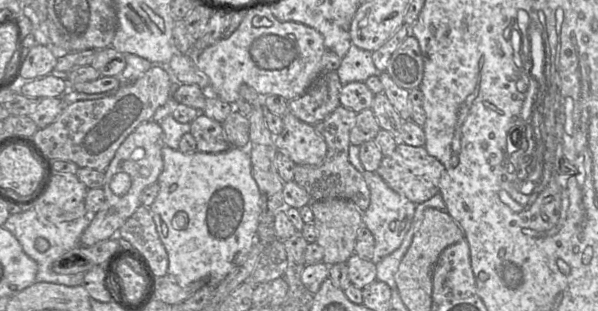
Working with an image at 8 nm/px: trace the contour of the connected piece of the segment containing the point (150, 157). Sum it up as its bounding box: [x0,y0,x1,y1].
[80,120,163,247]

